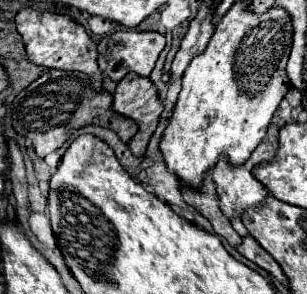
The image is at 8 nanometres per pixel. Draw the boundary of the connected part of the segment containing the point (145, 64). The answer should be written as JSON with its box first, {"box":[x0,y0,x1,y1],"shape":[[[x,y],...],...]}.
{"box":[98,29,166,81],"shape":[[[120,29],[98,43],[98,67],[114,81],[120,81],[130,71],[148,77],[164,45],[166,39],[160,33]]]}

